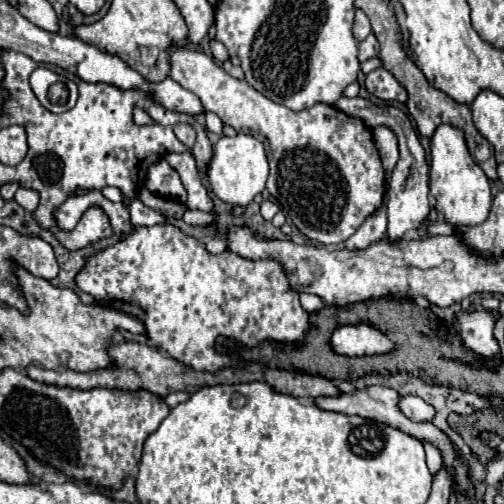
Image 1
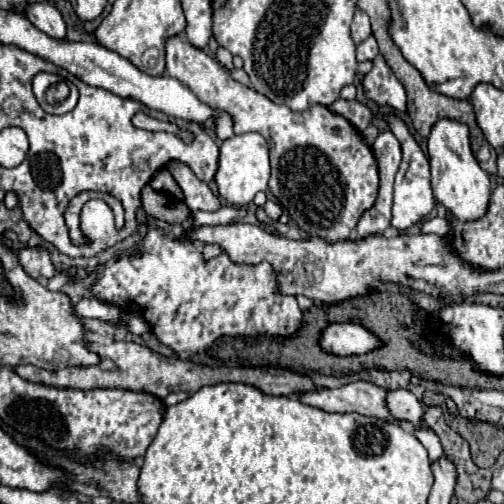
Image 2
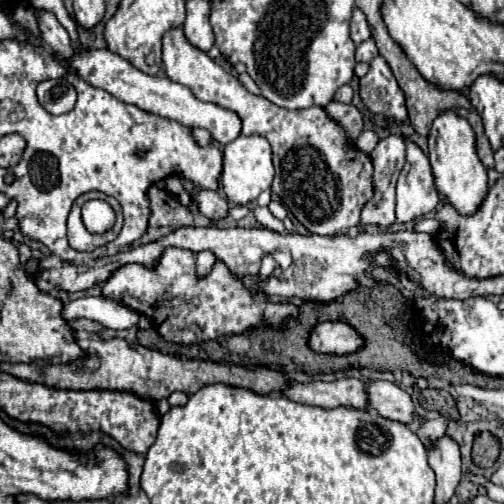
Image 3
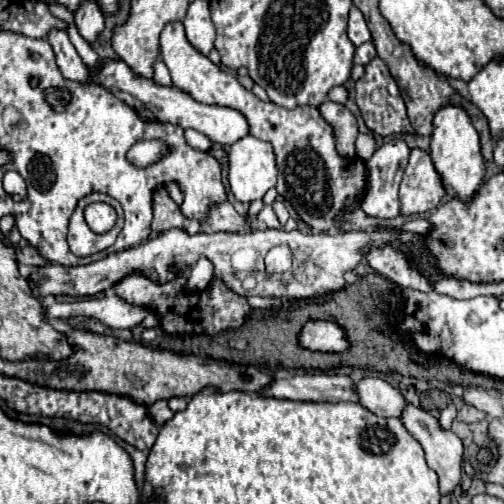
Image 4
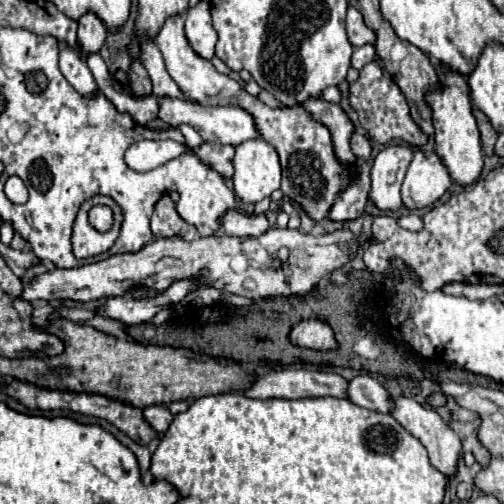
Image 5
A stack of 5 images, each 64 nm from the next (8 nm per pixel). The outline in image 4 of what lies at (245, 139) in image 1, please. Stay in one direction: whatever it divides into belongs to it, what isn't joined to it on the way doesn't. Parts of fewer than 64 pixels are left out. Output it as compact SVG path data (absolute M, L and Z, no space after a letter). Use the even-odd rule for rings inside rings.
M244 136L244 140L230 146L228 158L230 192L236 200L250 204L276 186L276 156L268 142L254 136Z

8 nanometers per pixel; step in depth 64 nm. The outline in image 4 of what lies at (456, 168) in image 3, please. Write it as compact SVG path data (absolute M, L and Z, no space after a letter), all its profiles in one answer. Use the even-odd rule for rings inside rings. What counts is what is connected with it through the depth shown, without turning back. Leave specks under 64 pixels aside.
M446 104L434 114L434 132L430 142L430 154L436 170L442 176L442 182L448 190L452 190L460 200L468 200L476 188L480 188L484 178L484 158L480 152L480 138L472 126L468 112L462 106Z

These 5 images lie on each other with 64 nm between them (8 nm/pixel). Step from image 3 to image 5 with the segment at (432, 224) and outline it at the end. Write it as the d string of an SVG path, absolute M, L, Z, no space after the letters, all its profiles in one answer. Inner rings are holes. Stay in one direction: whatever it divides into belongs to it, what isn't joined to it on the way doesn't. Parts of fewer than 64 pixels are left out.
M402 214L402 216L398 216L396 222L398 222L400 228L412 230L412 232L416 232L416 230L422 228L422 220L420 220L420 216L416 216L416 214Z

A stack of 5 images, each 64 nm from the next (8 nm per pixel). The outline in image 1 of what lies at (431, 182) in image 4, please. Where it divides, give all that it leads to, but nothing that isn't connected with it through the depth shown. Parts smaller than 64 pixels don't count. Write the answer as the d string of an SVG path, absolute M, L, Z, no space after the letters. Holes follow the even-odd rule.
M360 96L356 98L338 98L338 102L334 104L340 112L362 120L368 128L376 128L376 126L388 126L400 144L400 160L392 172L392 182L390 182L390 192L388 192L388 236L390 240L398 240L402 238L404 232L418 228L424 218L430 212L430 202L428 202L428 162L426 162L426 154L424 148L420 146L420 140L416 136L416 130L412 128L410 118L400 110L400 108L390 108L390 106L376 106L370 100L364 100Z

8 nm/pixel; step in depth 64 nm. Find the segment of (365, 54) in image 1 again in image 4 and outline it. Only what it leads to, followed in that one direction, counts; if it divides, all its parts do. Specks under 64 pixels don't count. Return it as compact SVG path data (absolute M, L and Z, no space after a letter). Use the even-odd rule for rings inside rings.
M366 42L362 46L356 48L356 54L354 54L354 64L362 64L366 66L372 58L376 58L376 48L372 42Z

